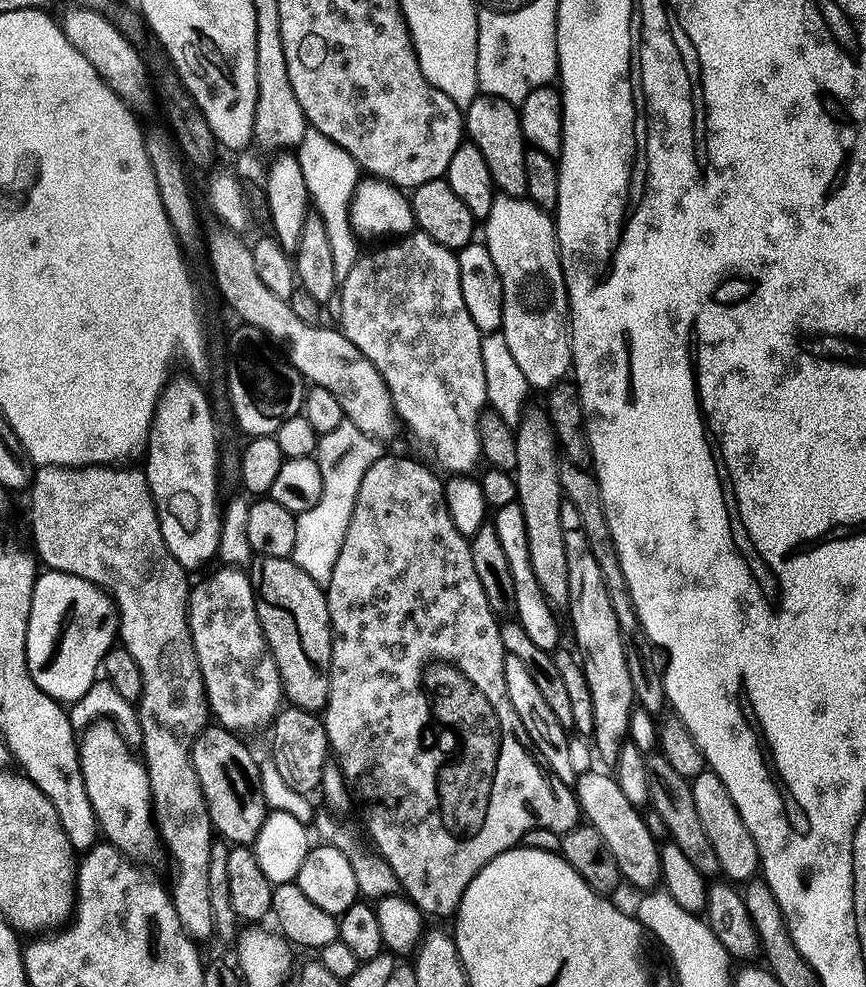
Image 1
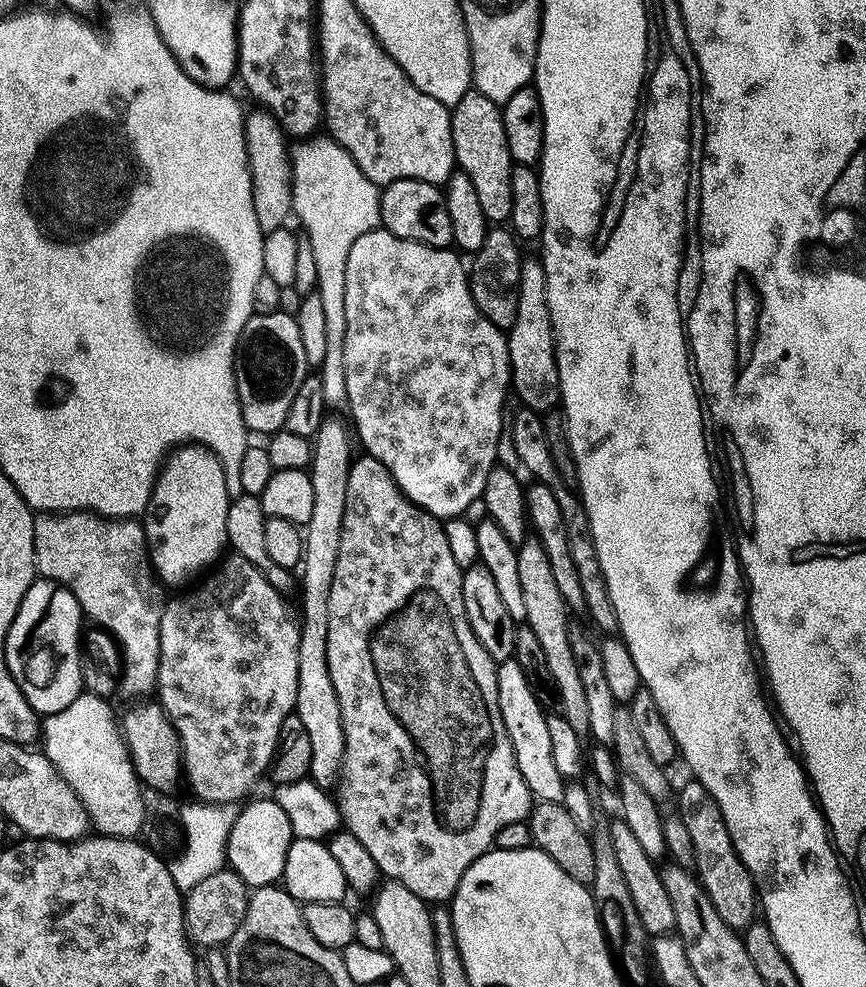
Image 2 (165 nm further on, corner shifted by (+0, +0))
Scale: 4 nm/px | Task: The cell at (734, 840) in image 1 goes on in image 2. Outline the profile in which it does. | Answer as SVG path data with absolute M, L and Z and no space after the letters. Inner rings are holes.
M692 779L678 792L680 808L678 815L690 833L690 842L694 842L696 855L695 875L700 885L706 890L710 902L714 902L714 910L718 910L718 918L726 922L726 926L743 930L753 923L758 916L758 893L756 882L750 870L738 858L738 850L734 850L734 842L730 838L730 830L726 830L726 822L722 818L722 810L718 810L718 802L702 786L702 782Z

